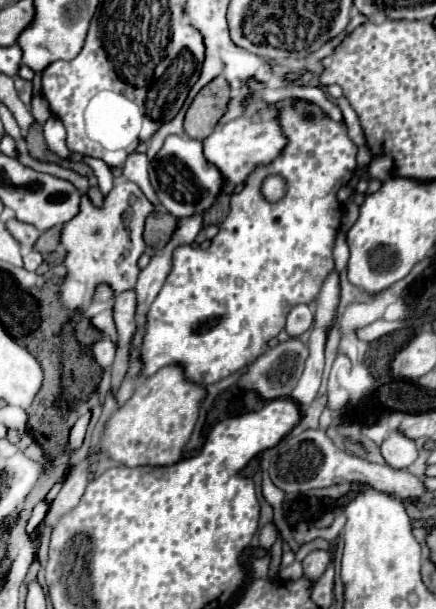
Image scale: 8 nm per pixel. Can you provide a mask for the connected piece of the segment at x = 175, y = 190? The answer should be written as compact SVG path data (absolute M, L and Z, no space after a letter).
M188 135L166 137L162 149L152 159L150 183L158 193L158 199L164 209L174 217L188 217L206 211L220 197L220 189L224 185L220 171L204 159L202 141L192 139Z

